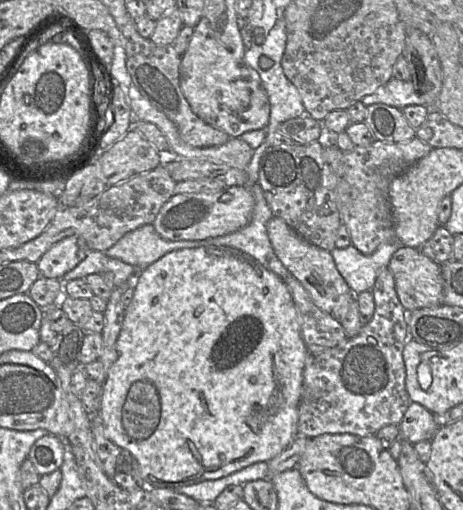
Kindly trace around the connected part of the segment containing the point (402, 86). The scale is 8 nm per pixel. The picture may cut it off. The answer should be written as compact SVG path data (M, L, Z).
M391 78L385 85L374 93L364 96L360 100L366 107L382 103L396 107L403 111L406 106L424 106L424 99L415 91L411 81L401 81Z

